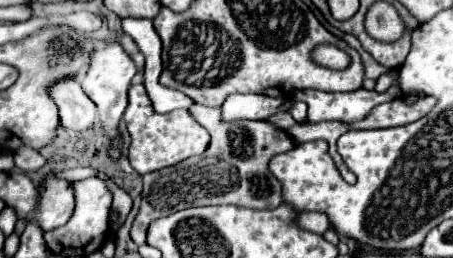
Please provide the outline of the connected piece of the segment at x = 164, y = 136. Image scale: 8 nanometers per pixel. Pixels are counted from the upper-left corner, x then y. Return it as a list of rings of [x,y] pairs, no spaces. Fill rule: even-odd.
[[[144,84],[130,86],[128,108],[126,108],[122,120],[126,122],[128,134],[132,138],[130,148],[128,148],[128,160],[130,160],[130,166],[140,176],[144,176],[148,172],[156,172],[160,168],[166,168],[168,166],[168,150],[170,150],[170,162],[182,162],[190,156],[202,154],[210,142],[210,134],[206,132],[206,128],[202,128],[188,110],[156,114],[152,110],[152,104],[150,104]]]

